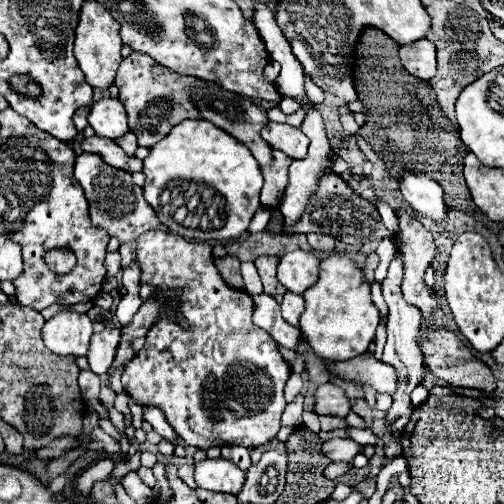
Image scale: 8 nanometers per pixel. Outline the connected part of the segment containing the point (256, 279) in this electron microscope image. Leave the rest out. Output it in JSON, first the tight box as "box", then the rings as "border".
{"box":[240,264,262,296],"border":[[[242,264],[240,270],[242,270],[242,278],[244,278],[244,290],[252,296],[260,294],[262,292],[262,282],[260,282],[260,276],[256,272],[256,266],[254,264]]]}

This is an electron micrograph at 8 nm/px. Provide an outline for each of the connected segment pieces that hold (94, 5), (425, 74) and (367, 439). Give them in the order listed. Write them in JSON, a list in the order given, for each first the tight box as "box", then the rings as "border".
[{"box":[74,2,122,88],"border":[[[84,2],[80,10],[80,20],[76,28],[76,42],[74,42],[74,56],[78,60],[80,70],[86,76],[86,82],[94,88],[108,88],[114,82],[118,64],[122,62],[120,56],[122,40],[120,40],[120,28],[118,22],[102,8],[98,2]]]},{"box":[400,38,436,80],"border":[[[426,38],[416,40],[400,48],[400,60],[412,76],[430,80],[436,72],[436,46]]]},{"box":[346,427,377,447],"border":[[[355,427],[346,428],[346,432],[349,436],[359,443],[361,446],[371,445],[375,447],[377,445],[377,438],[373,432],[369,429],[359,429]]]}]

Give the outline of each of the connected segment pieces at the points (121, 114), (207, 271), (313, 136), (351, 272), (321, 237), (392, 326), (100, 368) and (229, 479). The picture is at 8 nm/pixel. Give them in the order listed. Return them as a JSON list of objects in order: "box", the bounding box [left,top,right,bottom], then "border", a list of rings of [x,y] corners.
[{"box":[88,98,128,140],"border":[[[102,98],[90,106],[88,122],[94,128],[94,132],[102,138],[116,140],[118,136],[124,136],[128,132],[128,120],[126,110],[116,98]]]},{"box":[122,230,290,448],"border":[[[150,230],[138,238],[136,258],[142,266],[142,282],[154,284],[158,290],[180,290],[180,312],[188,320],[188,330],[160,320],[146,334],[146,344],[122,372],[128,396],[140,404],[158,406],[174,432],[194,448],[240,444],[260,448],[270,442],[280,430],[280,416],[286,408],[284,384],[290,376],[288,362],[280,356],[274,338],[252,322],[254,302],[244,290],[234,290],[224,284],[214,268],[212,246],[208,242],[190,242],[162,230]]]},{"box":[280,104,330,224],"border":[[[304,104],[304,108],[308,108],[308,116],[306,116],[304,124],[300,126],[300,130],[310,138],[310,148],[308,148],[308,156],[306,158],[294,160],[290,164],[290,182],[286,186],[284,200],[280,204],[280,212],[284,214],[284,224],[294,224],[294,220],[298,216],[302,216],[302,212],[306,208],[306,200],[310,200],[310,196],[314,194],[314,188],[318,186],[318,176],[322,176],[324,168],[328,166],[326,152],[330,150],[330,144],[328,144],[328,136],[326,136],[326,128],[324,128],[322,116],[318,114],[318,110],[312,104]]]},{"box":[300,254,380,362],"border":[[[330,254],[320,262],[320,278],[304,292],[306,310],[300,316],[300,330],[308,346],[324,360],[338,362],[362,356],[374,340],[380,320],[370,296],[370,282],[362,270],[342,254]]]},{"box":[308,234,334,252],"border":[[[308,234],[308,244],[314,250],[322,250],[322,252],[332,252],[334,250],[334,238],[326,236],[326,234]]]},{"box":[382,256,426,438],"border":[[[396,256],[392,262],[390,262],[390,268],[388,268],[388,276],[382,284],[382,294],[384,294],[384,300],[386,300],[386,306],[388,306],[388,342],[386,342],[386,348],[384,348],[384,356],[382,360],[386,364],[390,364],[398,374],[396,374],[396,380],[398,380],[398,390],[396,390],[396,396],[392,396],[392,406],[386,413],[386,420],[388,424],[388,430],[392,432],[392,438],[400,438],[400,432],[394,430],[394,422],[396,418],[404,416],[404,414],[410,414],[410,392],[422,384],[422,380],[426,378],[424,374],[424,368],[422,368],[422,354],[418,352],[418,342],[416,342],[416,336],[418,336],[418,330],[420,330],[420,320],[422,320],[422,312],[414,306],[414,304],[408,304],[404,298],[402,298],[402,292],[400,292],[400,282],[402,282],[402,260],[400,256]]]},{"box":[86,328,120,376],"border":[[[106,328],[102,332],[92,334],[86,358],[88,358],[90,370],[94,374],[100,376],[100,374],[108,372],[108,368],[114,360],[114,352],[118,348],[118,336],[120,336],[118,328]]]},{"box":[194,456,246,494],"border":[[[222,456],[214,460],[206,458],[202,462],[196,462],[194,468],[196,484],[212,492],[238,494],[246,482],[246,472]]]}]

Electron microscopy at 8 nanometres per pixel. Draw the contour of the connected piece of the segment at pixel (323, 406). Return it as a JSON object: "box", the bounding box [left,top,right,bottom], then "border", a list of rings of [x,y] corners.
{"box":[314,384,350,418],"border":[[[322,384],[314,392],[314,412],[318,416],[338,416],[344,418],[350,412],[350,400],[346,398],[344,390],[334,384]]]}

